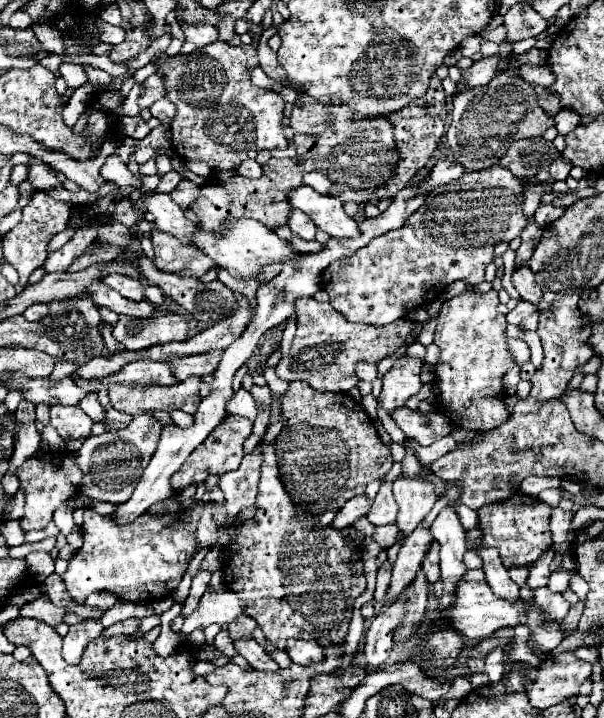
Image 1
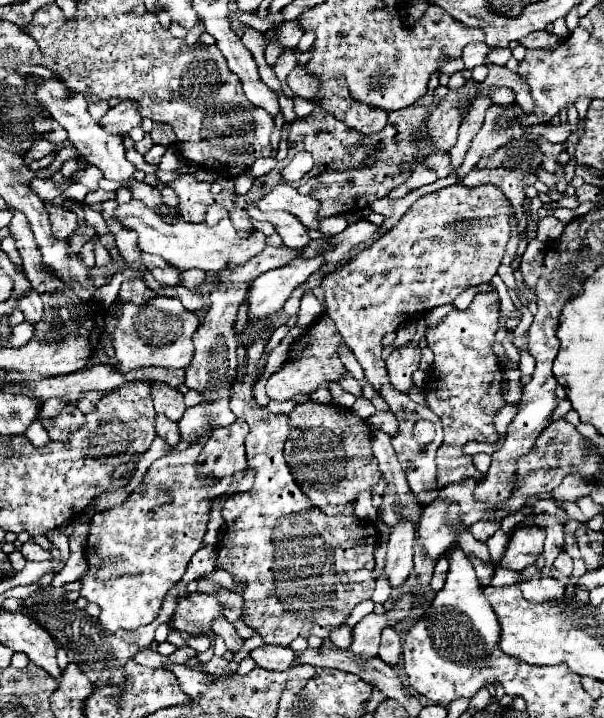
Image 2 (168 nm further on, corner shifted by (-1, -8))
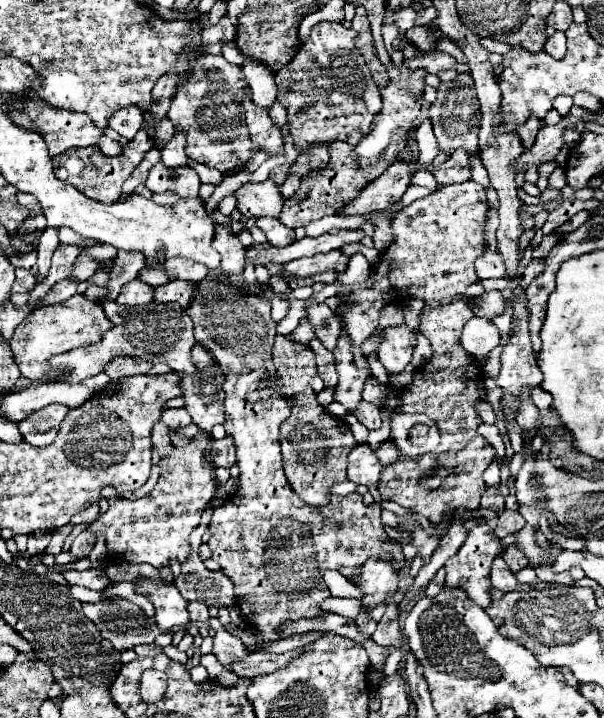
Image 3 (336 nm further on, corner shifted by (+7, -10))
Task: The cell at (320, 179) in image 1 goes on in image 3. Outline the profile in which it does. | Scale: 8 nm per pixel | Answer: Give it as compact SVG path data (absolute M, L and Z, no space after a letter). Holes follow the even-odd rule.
M290 174L290 176L286 178L284 186L282 186L282 196L284 196L284 198L290 198L290 196L298 190L298 186L300 186L300 176L298 176L298 174Z

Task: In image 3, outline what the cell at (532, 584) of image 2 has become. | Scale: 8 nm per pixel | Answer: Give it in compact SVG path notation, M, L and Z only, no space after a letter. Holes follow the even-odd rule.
M498 556L494 562L492 562L492 570L490 570L490 580L492 580L492 586L496 586L498 590L502 592L508 592L508 590L514 590L518 580L516 576L510 572L508 564L504 562L502 556Z

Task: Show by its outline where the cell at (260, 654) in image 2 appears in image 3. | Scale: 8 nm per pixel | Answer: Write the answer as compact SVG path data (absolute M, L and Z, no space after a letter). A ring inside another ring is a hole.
M211 618L210 627L216 630L212 654L220 660L220 664L226 666L230 662L238 662L238 660L244 660L248 656L248 652L244 650L242 640L228 634L218 618Z

